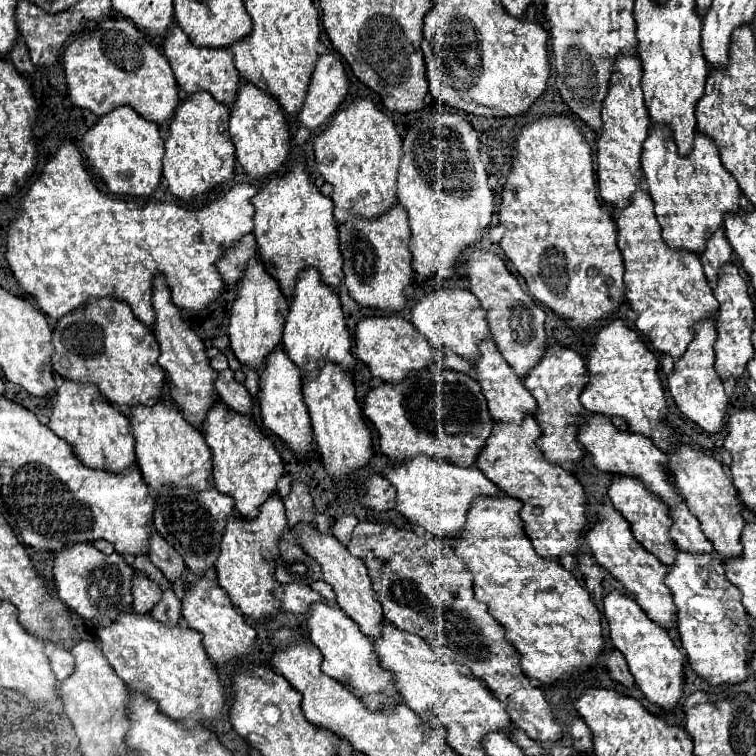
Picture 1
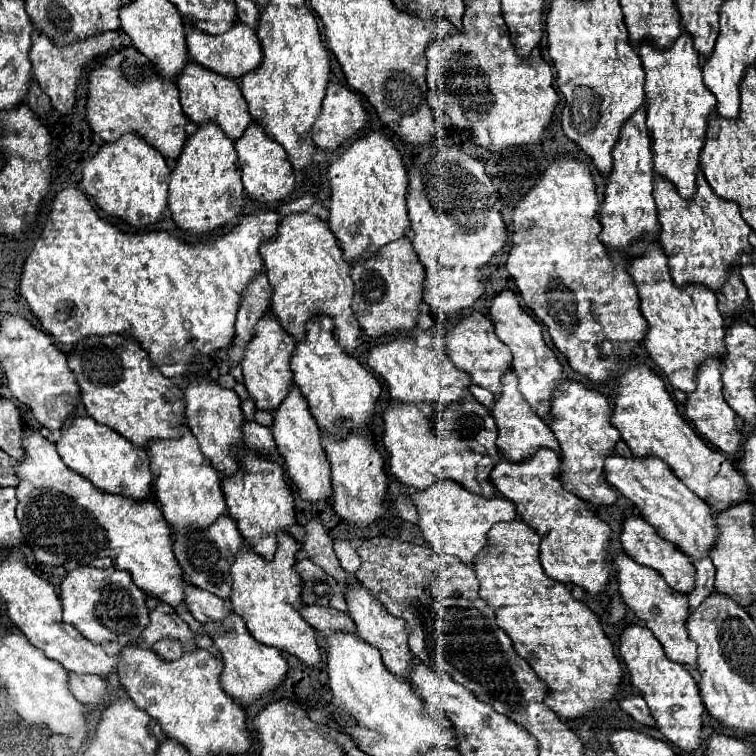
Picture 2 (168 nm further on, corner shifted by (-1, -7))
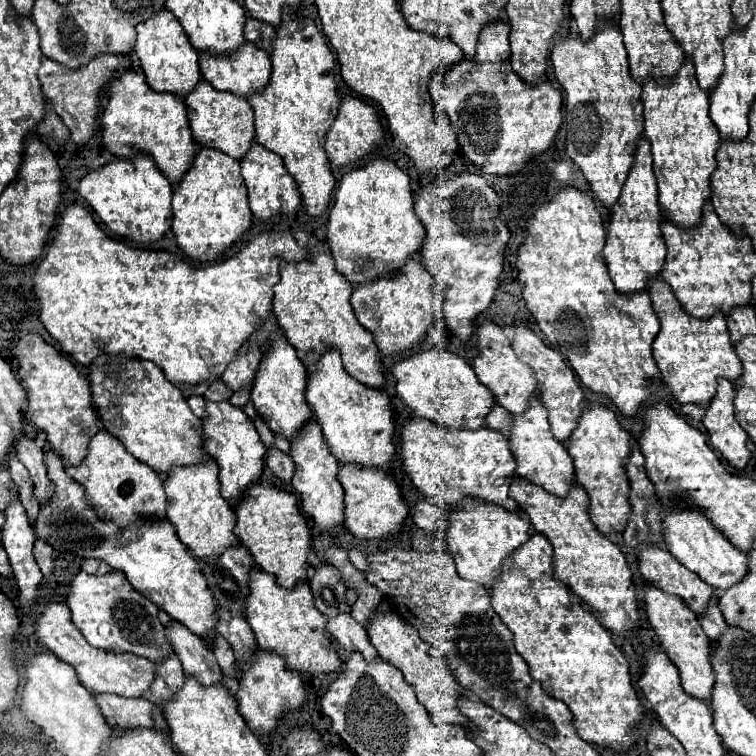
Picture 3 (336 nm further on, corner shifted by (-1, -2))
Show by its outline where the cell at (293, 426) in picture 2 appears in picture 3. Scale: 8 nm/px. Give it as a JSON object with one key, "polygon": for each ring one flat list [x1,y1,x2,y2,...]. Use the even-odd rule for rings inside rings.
{"polygon":[[309,421,297,435,297,441,291,441,291,457,295,461,295,475,293,475,293,487,301,495,301,507,303,511,315,521,315,525,323,531,333,529,337,525,343,525,343,487,337,479,339,473,339,461,329,451,321,427,315,421]]}

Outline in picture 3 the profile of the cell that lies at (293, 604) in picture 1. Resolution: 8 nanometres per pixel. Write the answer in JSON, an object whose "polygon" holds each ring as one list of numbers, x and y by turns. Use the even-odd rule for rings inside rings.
{"polygon":[[341,613,333,619,329,619,327,623,327,631,337,639,337,643,347,649,349,653,351,651,357,651,365,657,365,661,375,661,379,655,375,651,375,647,371,645,369,637,367,637,367,631,365,627,361,627,351,615,347,613]]}

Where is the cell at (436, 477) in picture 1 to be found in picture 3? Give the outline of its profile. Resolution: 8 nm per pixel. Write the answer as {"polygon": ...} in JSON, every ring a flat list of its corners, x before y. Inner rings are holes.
{"polygon":[[465,501,461,509,453,509,449,515,449,551,457,563,457,573,461,579,469,579,481,583,483,587,493,587,497,575,501,575,501,563,509,557,517,547,521,547,529,539,529,519,509,513,499,505,481,503,481,501]]}

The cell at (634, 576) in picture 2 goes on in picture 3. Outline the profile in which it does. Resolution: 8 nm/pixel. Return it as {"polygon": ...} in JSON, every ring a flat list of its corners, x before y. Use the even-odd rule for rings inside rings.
{"polygon":[[649,583,643,585,643,595,645,595,647,619,649,619,651,627,655,629,655,633,659,635,661,647,665,649,667,657,679,669,683,691,687,695,693,695,699,701,709,701,711,689,713,689,713,683,715,683,713,667,711,667,713,645,709,643,709,637,703,633,699,619,693,615,693,611,685,609,681,599,677,599,673,595,665,595,663,591,659,591,657,587,653,587]]}

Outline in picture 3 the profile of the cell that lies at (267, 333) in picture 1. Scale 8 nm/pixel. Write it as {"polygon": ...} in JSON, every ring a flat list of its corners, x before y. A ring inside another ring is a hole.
{"polygon":[[285,337,273,341,271,351,261,359,255,385,251,389,251,401,259,417,267,423,267,427,287,441,293,441,297,431,309,419,313,419,313,409,305,399,305,387,307,387,307,371,299,361,295,347]]}

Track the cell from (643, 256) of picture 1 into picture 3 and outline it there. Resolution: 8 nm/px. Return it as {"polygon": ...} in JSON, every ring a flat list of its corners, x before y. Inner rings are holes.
{"polygon":[[659,277,651,281,649,295,653,301,653,311,661,321,661,331,653,341,653,357,665,385,671,389,677,403,693,403,707,409,717,393,717,379,723,377,735,383,743,371,741,361,729,341,725,317,721,317,721,313,705,321,691,317,681,309,671,287,661,283]]}

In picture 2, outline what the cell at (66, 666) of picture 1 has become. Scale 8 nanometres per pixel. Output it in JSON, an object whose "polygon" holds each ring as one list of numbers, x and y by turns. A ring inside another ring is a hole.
{"polygon":[[75,672,69,674,69,690,83,704,97,706,105,698,107,686,109,686,107,680,95,674,85,674,85,676,75,674]]}

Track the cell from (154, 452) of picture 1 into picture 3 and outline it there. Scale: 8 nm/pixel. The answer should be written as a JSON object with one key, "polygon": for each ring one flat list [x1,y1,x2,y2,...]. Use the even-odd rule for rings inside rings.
{"polygon":[[213,459,193,467,173,467,165,479,167,493,167,519,175,525,179,539,197,555,197,559,219,559,219,555,237,545,239,539,233,533,235,511,221,497,219,467]]}

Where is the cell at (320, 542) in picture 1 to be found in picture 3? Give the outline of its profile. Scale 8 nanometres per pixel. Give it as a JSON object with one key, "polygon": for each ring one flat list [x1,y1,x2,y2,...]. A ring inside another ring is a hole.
{"polygon":[[377,611,367,625,367,633,369,633,369,639,371,639,373,647,377,649,379,657,385,659,387,663,391,663,393,667,397,667,403,673,405,681,409,685,413,685,419,703,427,709,427,713,431,715,431,719,435,723,461,725,461,727,471,725,471,721,465,719,465,715,457,707,457,701,461,699,465,689,457,683,457,679,453,677,453,671,445,663,441,663,441,659,437,659,429,653,429,645,419,639,415,627,409,627,409,623,405,623,395,613,379,613]]}

